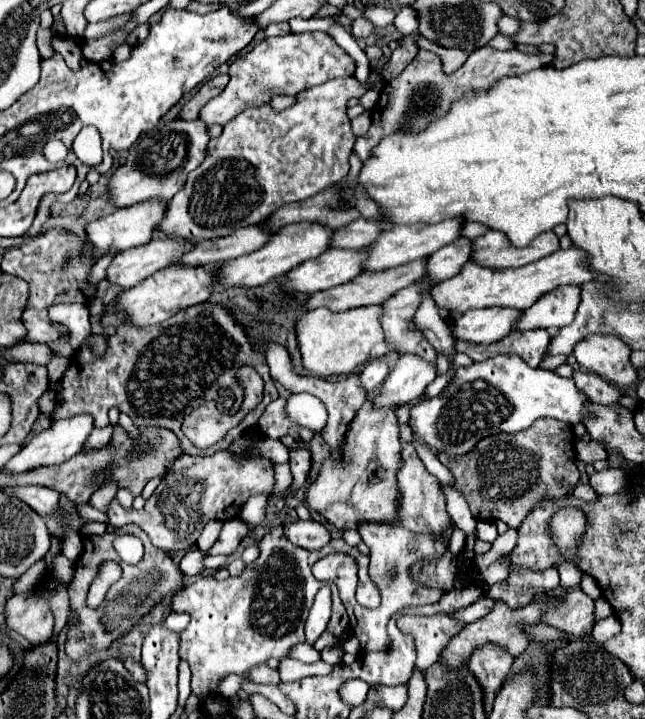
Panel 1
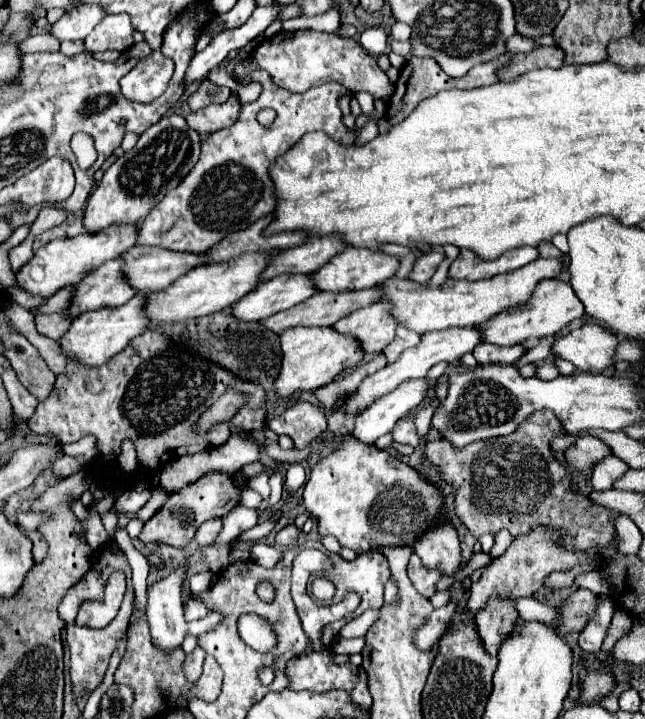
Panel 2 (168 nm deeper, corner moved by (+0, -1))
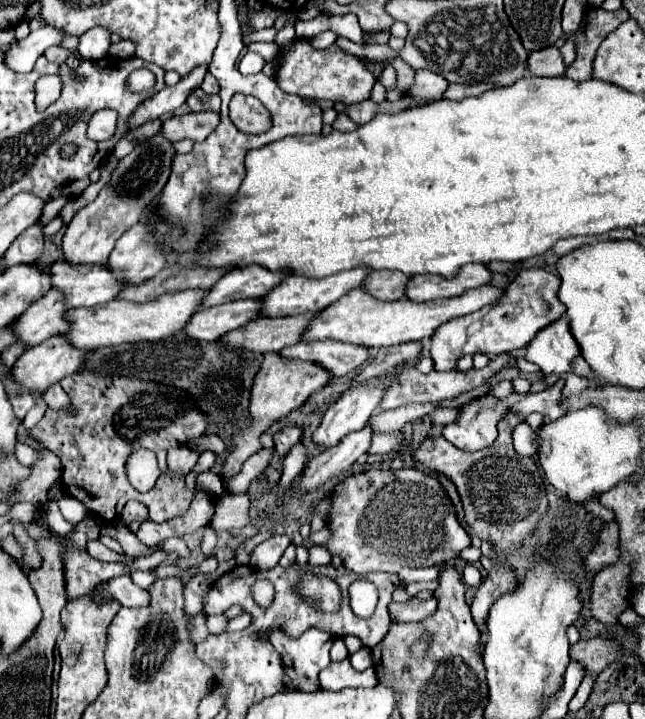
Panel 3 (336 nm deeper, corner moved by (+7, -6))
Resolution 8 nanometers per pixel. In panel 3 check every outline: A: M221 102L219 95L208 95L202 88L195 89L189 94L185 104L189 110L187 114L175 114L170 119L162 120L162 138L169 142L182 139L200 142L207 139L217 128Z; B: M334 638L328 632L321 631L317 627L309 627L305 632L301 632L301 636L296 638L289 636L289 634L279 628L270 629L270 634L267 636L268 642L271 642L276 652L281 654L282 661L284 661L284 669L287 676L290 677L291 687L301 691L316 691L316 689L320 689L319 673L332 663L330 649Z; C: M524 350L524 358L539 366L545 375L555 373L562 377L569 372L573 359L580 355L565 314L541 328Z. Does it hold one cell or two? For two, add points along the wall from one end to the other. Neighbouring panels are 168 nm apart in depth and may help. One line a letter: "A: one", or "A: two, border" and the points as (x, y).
A: two, border (189, 111), (208, 110), (218, 115)
B: one
C: one

